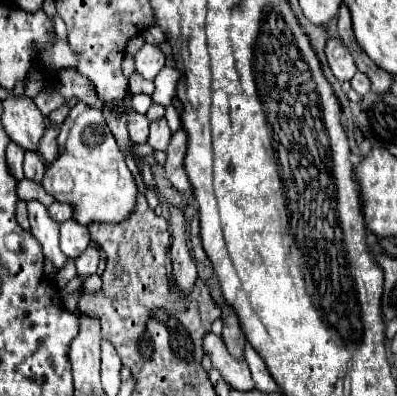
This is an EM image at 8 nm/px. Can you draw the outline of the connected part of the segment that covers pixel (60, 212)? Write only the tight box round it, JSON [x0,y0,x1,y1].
[49,201,71,223]

